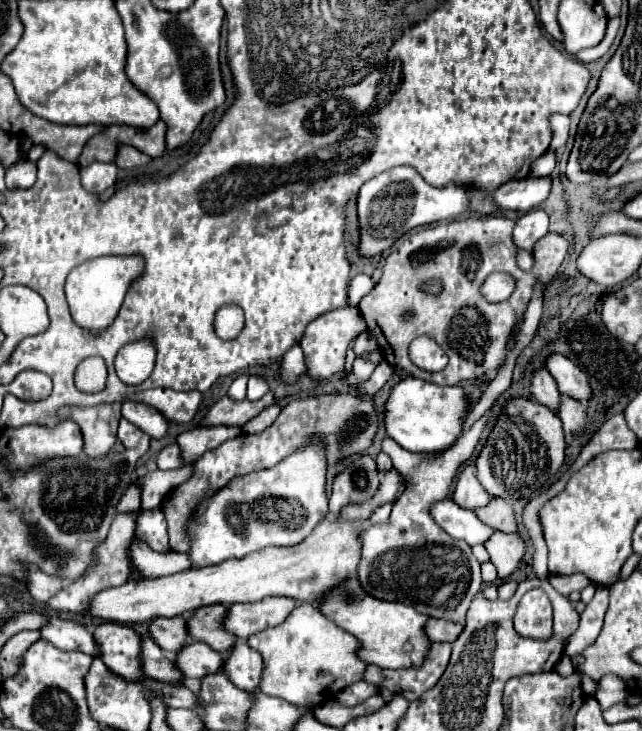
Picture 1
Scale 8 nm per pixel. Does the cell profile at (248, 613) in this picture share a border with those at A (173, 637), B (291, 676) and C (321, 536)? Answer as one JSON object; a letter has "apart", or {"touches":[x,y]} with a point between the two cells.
{"A":"apart","B":{"touches":[272,625]},"C":{"touches":[263,597]}}

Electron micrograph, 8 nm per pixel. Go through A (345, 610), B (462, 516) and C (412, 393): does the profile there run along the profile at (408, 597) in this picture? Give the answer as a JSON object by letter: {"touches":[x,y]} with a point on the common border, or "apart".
{"A":{"touches":[388,599]},"B":{"touches":[442,527]},"C":{"touches":[408,449]}}

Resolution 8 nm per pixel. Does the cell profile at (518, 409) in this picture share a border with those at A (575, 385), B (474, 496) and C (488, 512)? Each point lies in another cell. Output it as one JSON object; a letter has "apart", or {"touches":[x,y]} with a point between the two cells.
{"A":"apart","B":{"touches":[481,483]},"C":{"touches":[502,497]}}

